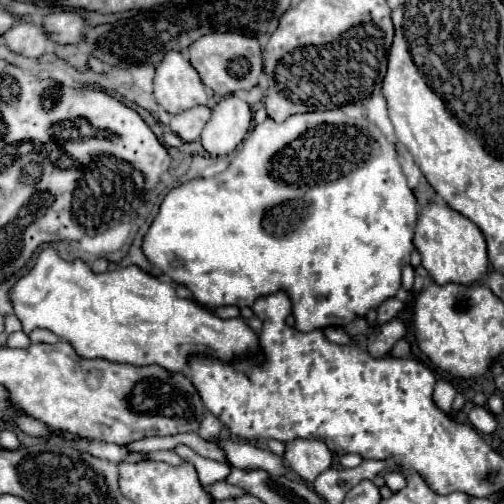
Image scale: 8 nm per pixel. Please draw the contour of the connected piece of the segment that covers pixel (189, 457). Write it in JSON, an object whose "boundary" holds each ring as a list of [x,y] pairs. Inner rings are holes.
{"boundary":[[[181,444],[181,446],[177,446],[177,450],[181,452],[183,460],[187,460],[187,462],[191,462],[195,466],[203,486],[209,486],[209,484],[215,484],[215,482],[223,482],[227,478],[227,474],[231,472],[231,468],[227,464],[203,458],[197,452],[193,452],[189,446],[185,446],[185,450],[183,450],[183,444]]]}

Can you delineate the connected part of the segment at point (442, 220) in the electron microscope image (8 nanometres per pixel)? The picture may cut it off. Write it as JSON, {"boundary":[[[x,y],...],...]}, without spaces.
{"boundary":[[[429,202],[417,212],[417,228],[413,244],[421,254],[423,268],[433,276],[437,284],[447,282],[471,284],[489,272],[487,242],[479,226],[475,226],[469,218],[465,218],[457,210],[451,210],[451,206],[443,202]]]}

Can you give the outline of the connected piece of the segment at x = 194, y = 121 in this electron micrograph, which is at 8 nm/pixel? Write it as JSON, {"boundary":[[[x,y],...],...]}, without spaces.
{"boundary":[[[195,106],[181,114],[171,116],[171,132],[175,132],[183,142],[195,142],[201,136],[205,122],[209,120],[211,110],[207,106]]]}

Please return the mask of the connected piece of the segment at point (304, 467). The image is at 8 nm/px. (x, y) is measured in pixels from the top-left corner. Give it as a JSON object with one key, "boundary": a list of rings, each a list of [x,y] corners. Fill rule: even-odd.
{"boundary":[[[291,440],[285,444],[285,462],[305,480],[313,482],[321,472],[331,466],[331,452],[321,440]]]}

